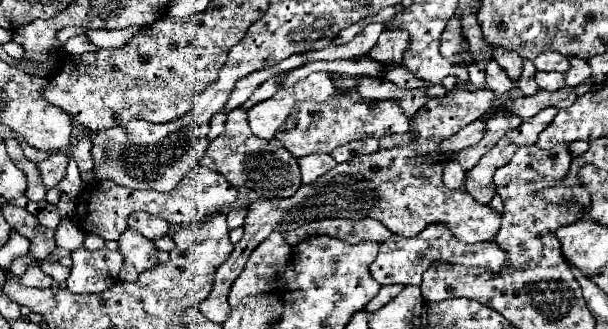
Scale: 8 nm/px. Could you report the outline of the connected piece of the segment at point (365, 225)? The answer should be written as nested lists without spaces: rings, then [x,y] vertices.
[[[346,218],[314,220],[314,222],[306,222],[298,230],[286,232],[284,236],[286,236],[286,242],[292,246],[292,244],[298,244],[298,240],[304,240],[306,236],[318,236],[318,234],[334,236],[334,238],[346,240],[350,244],[356,244],[362,240],[382,242],[382,240],[388,240],[388,236],[392,236],[392,232],[374,218],[366,218],[366,220],[346,220]]]

